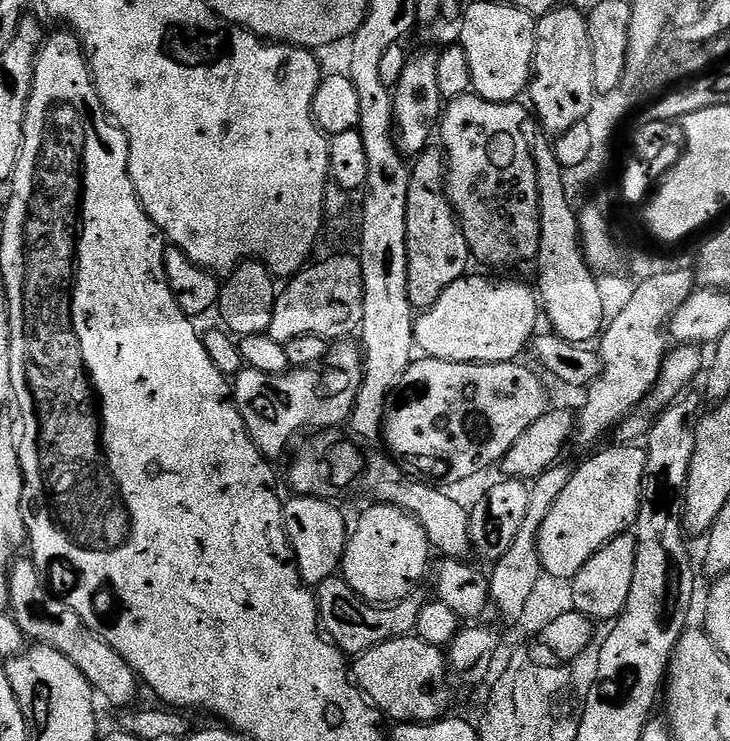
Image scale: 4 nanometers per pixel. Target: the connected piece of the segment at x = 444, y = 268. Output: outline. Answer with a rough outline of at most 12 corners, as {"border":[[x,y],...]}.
{"border":[[446,157],[410,164],[408,300],[434,306],[469,271]]}

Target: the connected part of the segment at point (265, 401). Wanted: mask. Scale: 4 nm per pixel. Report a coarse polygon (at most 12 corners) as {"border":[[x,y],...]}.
{"border":[[355,343],[319,366],[247,366],[230,395],[256,449],[276,462],[307,428],[336,430],[364,381]]}

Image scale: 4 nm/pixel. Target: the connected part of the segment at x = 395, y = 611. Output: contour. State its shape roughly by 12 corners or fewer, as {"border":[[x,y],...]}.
{"border":[[339,575],[315,585],[320,627],[345,654],[411,636],[420,594],[377,606]]}

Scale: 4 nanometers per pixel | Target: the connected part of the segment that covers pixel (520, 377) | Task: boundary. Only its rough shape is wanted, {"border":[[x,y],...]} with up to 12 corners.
{"border":[[416,358],[387,405],[393,457],[450,479],[499,465],[549,407],[520,362]]}

